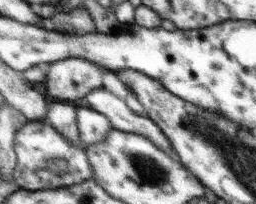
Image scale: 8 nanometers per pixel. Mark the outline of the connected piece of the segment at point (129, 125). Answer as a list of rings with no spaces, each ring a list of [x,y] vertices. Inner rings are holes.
[[[95,88],[85,94],[81,101],[73,103],[78,108],[96,108],[103,115],[108,116],[114,129],[119,131],[141,134],[151,140],[155,146],[165,150],[171,157],[177,157],[173,147],[161,128],[146,115],[135,114],[124,102],[124,99],[115,96],[105,88]]]

